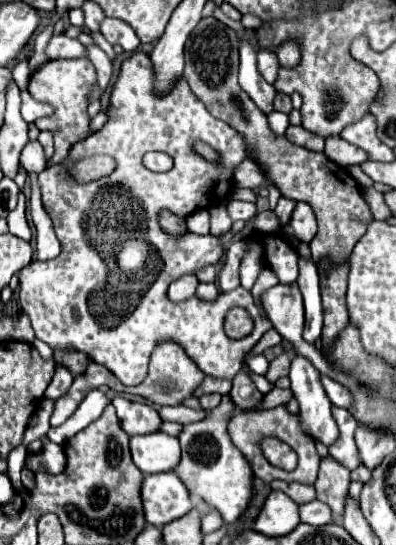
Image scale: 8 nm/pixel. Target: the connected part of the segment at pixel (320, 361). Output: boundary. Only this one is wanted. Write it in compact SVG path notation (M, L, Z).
M275 285L275 287L271 287L269 291L265 291L265 293L263 293L263 307L265 307L265 311L267 311L269 321L271 321L271 323L273 323L273 327L277 329L277 333L279 333L283 339L287 339L287 341L295 347L295 351L299 351L301 355L305 355L305 357L307 357L307 359L309 359L309 361L311 361L311 363L319 369L320 373L328 375L335 381L350 388L350 390L362 389L364 387L363 384L353 380L350 376L339 369L337 371L337 369L329 364L321 351L315 345L305 343L305 341L303 341L305 313L303 297L301 297L301 291L299 291L299 285Z

